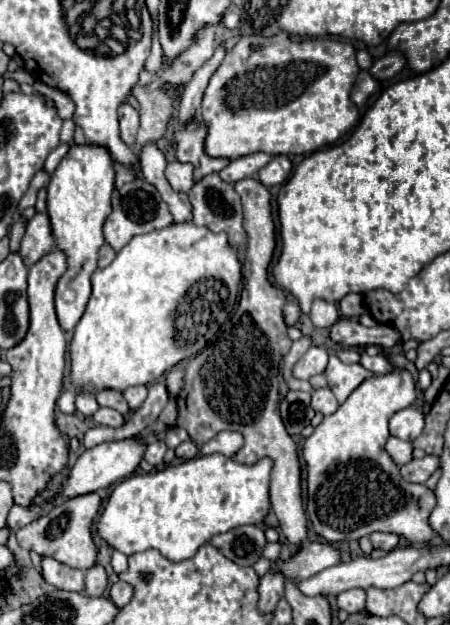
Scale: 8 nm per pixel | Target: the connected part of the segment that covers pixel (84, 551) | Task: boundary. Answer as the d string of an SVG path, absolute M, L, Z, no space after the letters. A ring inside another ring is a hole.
M96 492L72 500L64 500L62 504L54 506L46 516L42 516L38 522L20 528L16 532L18 544L26 550L36 552L38 556L50 556L70 568L88 570L96 562L96 546L92 542L90 526L94 516L98 514L98 508L100 508L100 496Z

